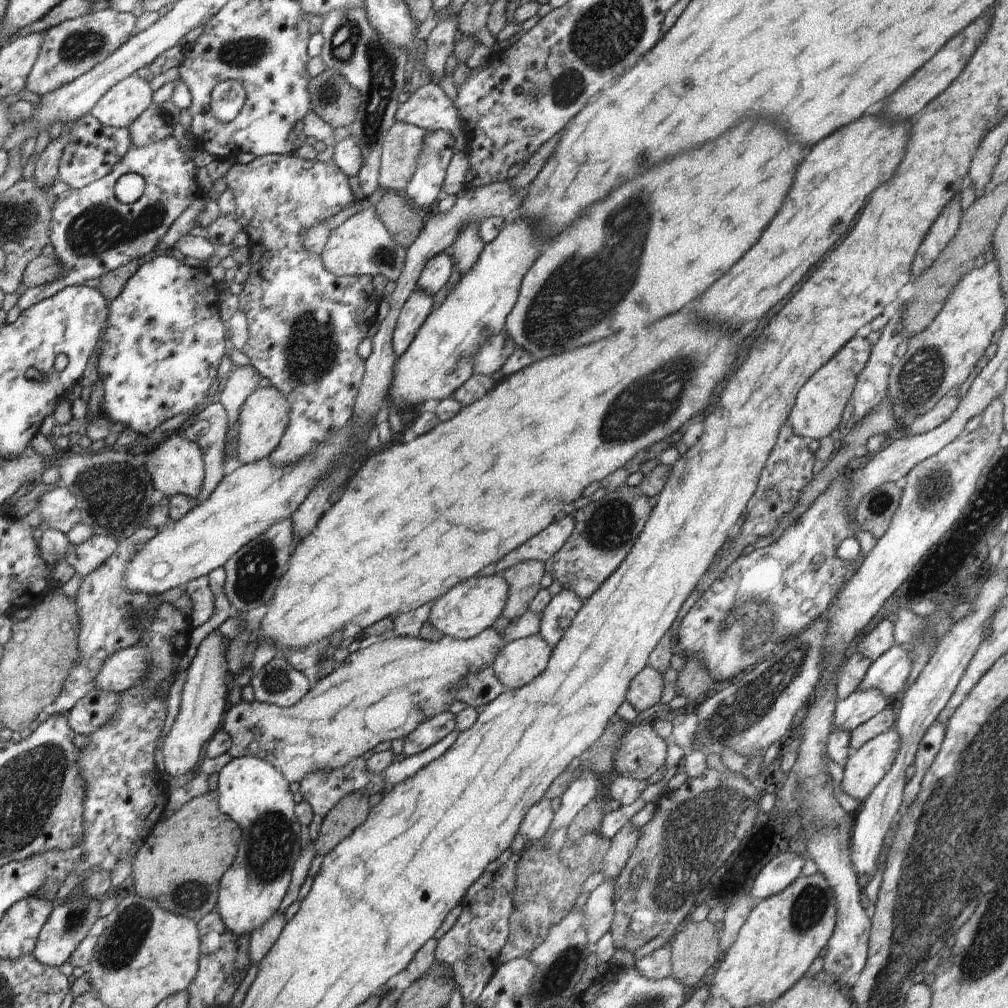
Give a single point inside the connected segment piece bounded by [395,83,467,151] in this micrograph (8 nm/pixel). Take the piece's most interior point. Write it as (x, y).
(428, 108)

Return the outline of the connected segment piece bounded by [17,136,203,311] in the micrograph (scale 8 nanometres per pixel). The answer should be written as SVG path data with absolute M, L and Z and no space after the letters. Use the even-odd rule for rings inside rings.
M173 136L146 147L131 145L122 161L109 174L83 188L69 189L57 196L49 240L54 247L55 258L61 263L61 275L53 282L23 289L17 306L24 311L64 288L84 285L90 279L100 279L106 272L106 264L112 264L112 268L116 269L120 267L116 254L132 259L156 254L169 227L194 200L203 195L197 184L199 162L189 159ZM127 173L138 174L145 181L144 195L131 204L120 203L114 193L116 182Z

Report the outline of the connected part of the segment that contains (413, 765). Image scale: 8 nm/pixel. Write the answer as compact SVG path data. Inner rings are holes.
M454 730L450 732L440 742L434 744L431 748L420 752L414 756L406 757L403 762L393 762L391 766L388 766L382 774L385 777L385 790L384 792L391 791L394 786L397 786L400 782L403 782L409 777L414 777L414 774L421 770L424 766L430 764L438 757L445 754L458 740L460 732Z

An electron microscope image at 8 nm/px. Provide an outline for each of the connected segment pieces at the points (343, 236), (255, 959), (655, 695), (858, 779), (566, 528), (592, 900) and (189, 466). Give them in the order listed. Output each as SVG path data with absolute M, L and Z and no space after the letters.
M371 205L367 210L358 214L354 214L348 218L342 226L338 226L336 230L331 230L325 250L319 255L322 258L323 266L334 276L368 276L375 277L384 276L388 281L398 281L404 269L406 257L406 248L400 247L387 232L383 226L381 219L376 213L376 209Z
M278 912L249 935L248 956L252 965L260 964L280 937L287 922Z
M645 667L630 682L626 700L638 714L645 714L649 708L660 703L663 687L663 676L656 670Z
M892 729L852 751L843 765L842 793L864 803L890 771L899 745L899 735Z
M572 515L564 516L560 520L554 520L550 526L544 528L537 536L516 548L513 552L506 554L497 564L498 573L510 566L525 561L539 561L546 563L550 561L570 539L576 527Z
M606 878L594 892L589 894L584 906L587 942L591 947L610 931L614 916L615 880Z
M177 432L165 438L162 443L158 443L154 448L142 451L137 448L136 451L140 451L142 456L144 467L149 473L152 485L156 491L159 491L164 497L174 497L177 495L190 496L191 498L197 499L203 488L203 481L205 478L205 463L203 460L203 453L200 448L189 442L181 433Z

